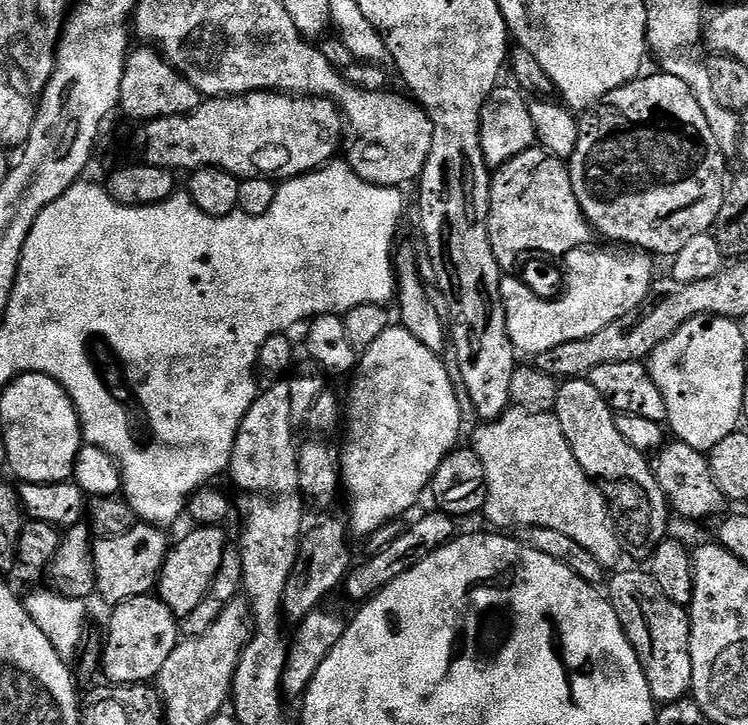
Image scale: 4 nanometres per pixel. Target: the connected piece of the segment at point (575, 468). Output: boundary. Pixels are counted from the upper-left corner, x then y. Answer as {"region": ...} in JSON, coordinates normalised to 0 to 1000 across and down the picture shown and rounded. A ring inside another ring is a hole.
{"region":[[[680,561],[666,578],[643,583],[630,604],[631,622],[639,626],[639,632],[644,632],[644,643],[650,643],[652,686],[647,694],[646,710],[652,712],[663,731],[684,731],[679,730],[684,727],[746,731],[750,737],[757,737],[757,742],[767,742],[773,753],[789,759],[789,764],[794,764],[802,778],[817,781],[826,777],[832,746],[813,703],[813,692],[802,680],[797,663],[783,655],[778,643],[773,643],[773,632],[767,632],[767,621],[762,621],[746,577],[735,568],[713,568],[701,563]]]}

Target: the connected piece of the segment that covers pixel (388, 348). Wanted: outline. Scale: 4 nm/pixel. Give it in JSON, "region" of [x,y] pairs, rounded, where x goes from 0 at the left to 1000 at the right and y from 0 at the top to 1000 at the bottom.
{"region":[[[537,450],[519,451],[512,461],[500,470],[500,477],[495,477],[491,486],[480,492],[479,501],[473,509],[473,517],[469,520],[469,524],[472,524],[471,537],[465,541],[465,557],[463,552],[465,603],[460,607],[460,619],[453,619],[452,623],[457,673],[463,680],[463,684],[465,679],[465,712],[463,710],[463,721],[472,741],[497,739],[507,728],[516,727],[523,717],[529,717],[533,712],[543,710],[544,706],[560,692],[561,683],[564,683],[566,679],[568,683],[568,680],[574,677],[580,654],[586,648],[586,643],[591,643],[591,637],[595,632],[616,611],[614,579],[618,552],[614,552],[614,549],[610,548],[611,531],[607,528],[606,514],[604,519],[599,514],[598,505],[594,503],[588,495],[590,492],[584,490],[584,487],[570,483],[570,477],[564,477],[564,472],[559,472],[559,466],[553,466],[553,461],[548,461],[548,455],[543,455]]]}

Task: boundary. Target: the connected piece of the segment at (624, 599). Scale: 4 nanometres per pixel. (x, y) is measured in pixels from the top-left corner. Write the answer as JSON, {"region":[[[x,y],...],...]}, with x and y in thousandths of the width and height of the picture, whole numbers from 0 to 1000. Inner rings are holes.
{"region":[[[865,788],[829,789],[810,806],[810,826],[818,832],[826,858],[850,898],[853,913],[864,930],[869,957],[878,972],[913,966],[925,953],[925,914],[922,913],[922,869],[925,852],[921,840],[906,830],[896,830]]]}

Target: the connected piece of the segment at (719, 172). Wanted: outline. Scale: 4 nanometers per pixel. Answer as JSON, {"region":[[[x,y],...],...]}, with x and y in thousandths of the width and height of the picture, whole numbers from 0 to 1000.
{"region":[[[861,102],[849,110],[844,110],[841,116],[833,116],[826,124],[810,130],[806,139],[798,143],[795,149],[779,156],[781,166],[778,160],[774,167],[773,201],[762,222],[762,236],[765,239],[767,268],[773,273],[773,284],[786,308],[791,310],[801,324],[803,320],[810,330],[825,331],[829,335],[825,338],[829,339],[844,339],[846,343],[860,345],[868,350],[876,350],[878,354],[882,352],[901,356],[912,345],[912,339],[917,339],[917,334],[922,334],[922,328],[943,324],[956,310],[960,295],[965,290],[965,279],[971,263],[968,241],[972,240],[973,232],[968,228],[971,211],[963,203],[955,179],[949,179],[944,157],[934,145],[933,135],[924,127],[922,119],[917,113],[912,113],[910,108],[889,102],[878,103],[865,105],[865,102]]]}

